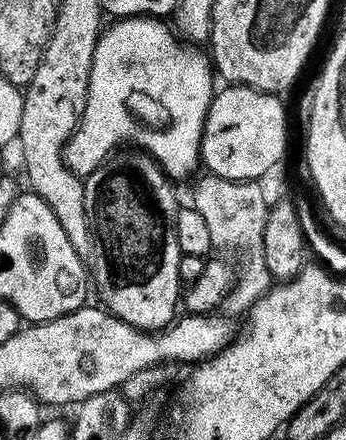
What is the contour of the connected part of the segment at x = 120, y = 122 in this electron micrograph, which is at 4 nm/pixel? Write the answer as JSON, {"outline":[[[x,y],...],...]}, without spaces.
{"outline":[[[130,16],[117,19],[112,25],[105,27],[100,33],[100,41],[96,44],[88,97],[84,112],[68,144],[64,148],[64,161],[75,176],[86,177],[98,165],[104,163],[128,139],[133,138],[135,147],[152,156],[160,164],[162,171],[170,178],[188,176],[201,163],[200,143],[202,130],[206,122],[208,107],[214,95],[212,80],[214,69],[207,55],[199,52],[199,47],[178,38],[165,21],[151,16]]]}

